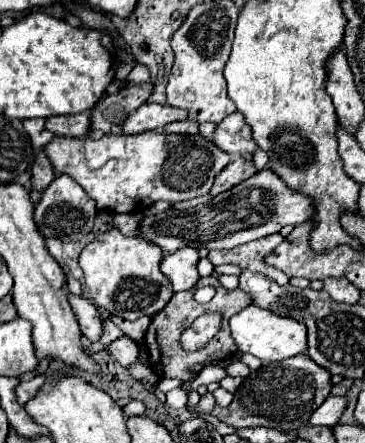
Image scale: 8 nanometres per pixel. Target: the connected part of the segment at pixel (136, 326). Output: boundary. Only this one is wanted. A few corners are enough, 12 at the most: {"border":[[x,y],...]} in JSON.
{"border":[[111,317],[125,335],[135,341],[143,339],[151,317],[127,321],[121,317]]}

